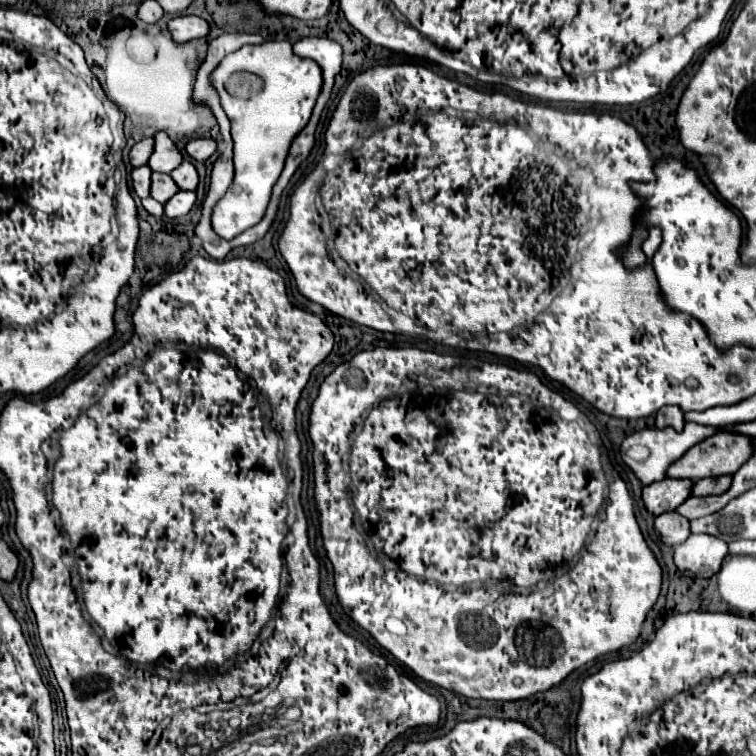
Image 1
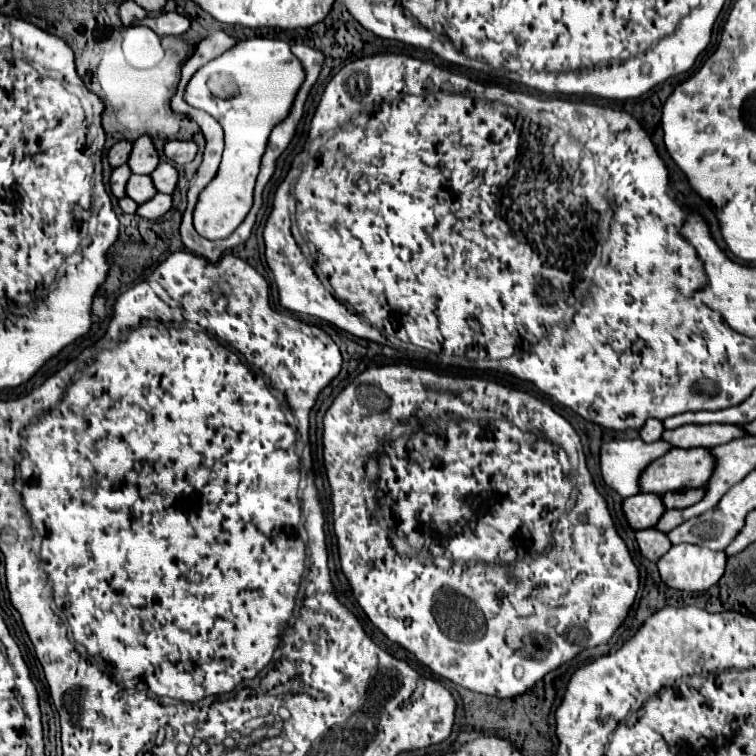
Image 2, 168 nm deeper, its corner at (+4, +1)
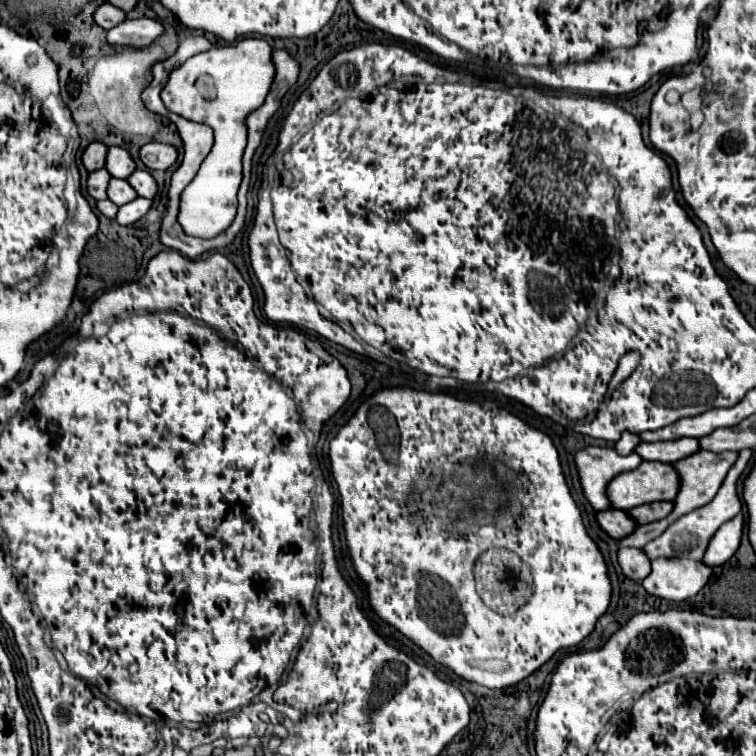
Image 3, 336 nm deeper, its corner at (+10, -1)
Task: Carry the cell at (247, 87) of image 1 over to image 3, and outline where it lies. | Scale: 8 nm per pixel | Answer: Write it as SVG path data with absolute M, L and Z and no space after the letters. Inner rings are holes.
M244 38L236 44L214 46L208 52L192 56L188 62L184 62L182 66L178 66L170 72L170 80L160 94L164 100L164 106L174 114L180 114L194 122L208 124L214 130L214 146L212 146L210 154L204 158L196 178L188 184L188 188L180 196L178 222L190 236L214 238L232 224L232 220L236 216L236 206L238 206L236 194L238 194L238 188L242 182L242 156L244 156L246 132L248 132L246 120L252 110L256 110L264 104L264 100L270 92L270 86L274 82L274 76L276 76L276 66L272 62L272 48L262 38Z

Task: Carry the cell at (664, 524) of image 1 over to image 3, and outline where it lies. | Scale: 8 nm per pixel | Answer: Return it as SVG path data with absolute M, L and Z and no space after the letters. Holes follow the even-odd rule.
M622 548L618 552L618 562L622 572L632 580L644 580L650 574L650 558L644 550Z

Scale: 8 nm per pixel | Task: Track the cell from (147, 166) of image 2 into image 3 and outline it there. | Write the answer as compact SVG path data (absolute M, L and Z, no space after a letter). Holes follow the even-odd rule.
M112 146L108 150L108 160L106 160L106 170L114 178L128 178L136 170L136 162L132 160L130 152L120 146Z

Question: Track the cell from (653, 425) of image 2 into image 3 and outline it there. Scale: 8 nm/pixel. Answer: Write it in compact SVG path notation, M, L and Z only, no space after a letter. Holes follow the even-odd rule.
M624 432L622 434L622 438L616 442L616 452L618 454L632 454L634 452L634 448L640 444L642 440L640 440L640 436L638 434L632 434L632 432Z

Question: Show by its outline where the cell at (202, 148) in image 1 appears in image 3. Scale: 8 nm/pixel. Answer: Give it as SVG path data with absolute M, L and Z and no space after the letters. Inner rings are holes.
M150 142L140 148L140 160L150 170L168 170L178 160L178 150L172 144L162 142Z

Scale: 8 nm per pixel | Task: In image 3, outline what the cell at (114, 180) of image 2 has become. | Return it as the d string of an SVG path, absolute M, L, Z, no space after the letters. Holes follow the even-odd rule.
M106 168L92 172L92 174L88 176L88 194L90 194L92 198L96 198L96 200L106 200L106 198L108 198L106 190L108 190L110 178L112 178L112 176L110 176L110 172L108 172Z

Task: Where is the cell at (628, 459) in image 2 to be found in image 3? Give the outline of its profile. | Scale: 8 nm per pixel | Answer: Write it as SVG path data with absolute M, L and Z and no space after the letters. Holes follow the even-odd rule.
M588 446L576 454L576 466L582 482L584 496L596 510L612 508L608 498L608 484L622 472L634 470L644 460L632 452L630 456L620 456L614 448Z

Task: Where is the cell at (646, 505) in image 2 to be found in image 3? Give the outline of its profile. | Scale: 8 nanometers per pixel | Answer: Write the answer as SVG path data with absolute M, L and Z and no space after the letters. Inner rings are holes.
M616 508L598 512L596 518L598 518L598 524L616 540L622 540L622 538L630 536L638 526L636 520L626 510L616 510Z

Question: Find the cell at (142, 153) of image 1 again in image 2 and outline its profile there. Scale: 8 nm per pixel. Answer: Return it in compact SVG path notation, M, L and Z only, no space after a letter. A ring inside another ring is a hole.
M126 140L116 142L116 144L108 150L108 162L110 162L110 166L116 168L116 166L126 164L126 160L128 160L128 156L130 156L130 150L132 150L132 142L126 142Z

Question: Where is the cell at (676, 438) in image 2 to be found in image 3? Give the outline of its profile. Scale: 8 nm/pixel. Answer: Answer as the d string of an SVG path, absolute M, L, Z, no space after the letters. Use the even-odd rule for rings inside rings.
M678 438L678 440L662 440L662 442L642 442L636 446L636 452L644 460L660 460L660 462L676 462L700 450L696 438Z

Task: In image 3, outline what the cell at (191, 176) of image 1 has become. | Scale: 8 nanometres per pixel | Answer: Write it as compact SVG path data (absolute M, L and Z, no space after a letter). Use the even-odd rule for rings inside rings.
M136 170L128 182L134 186L134 190L138 192L138 196L144 196L144 198L154 198L156 192L158 192L158 184L154 180L154 176L148 172L148 170Z

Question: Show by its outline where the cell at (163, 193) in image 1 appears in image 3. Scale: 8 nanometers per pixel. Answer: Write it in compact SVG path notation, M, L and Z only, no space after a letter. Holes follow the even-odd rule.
M112 178L110 186L108 186L108 198L116 204L116 206L124 206L126 202L132 202L138 198L136 190L130 186L128 180L116 180Z

